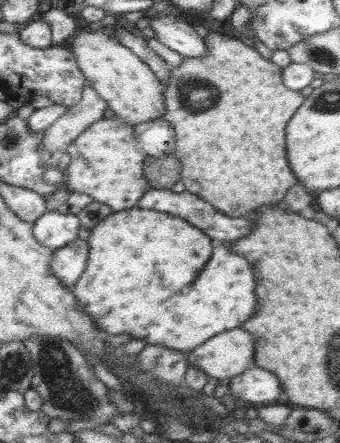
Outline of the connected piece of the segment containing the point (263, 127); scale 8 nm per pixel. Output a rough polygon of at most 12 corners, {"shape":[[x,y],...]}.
{"shape":[[212,30],[163,91],[185,190],[232,218],[298,183],[283,68]]}

